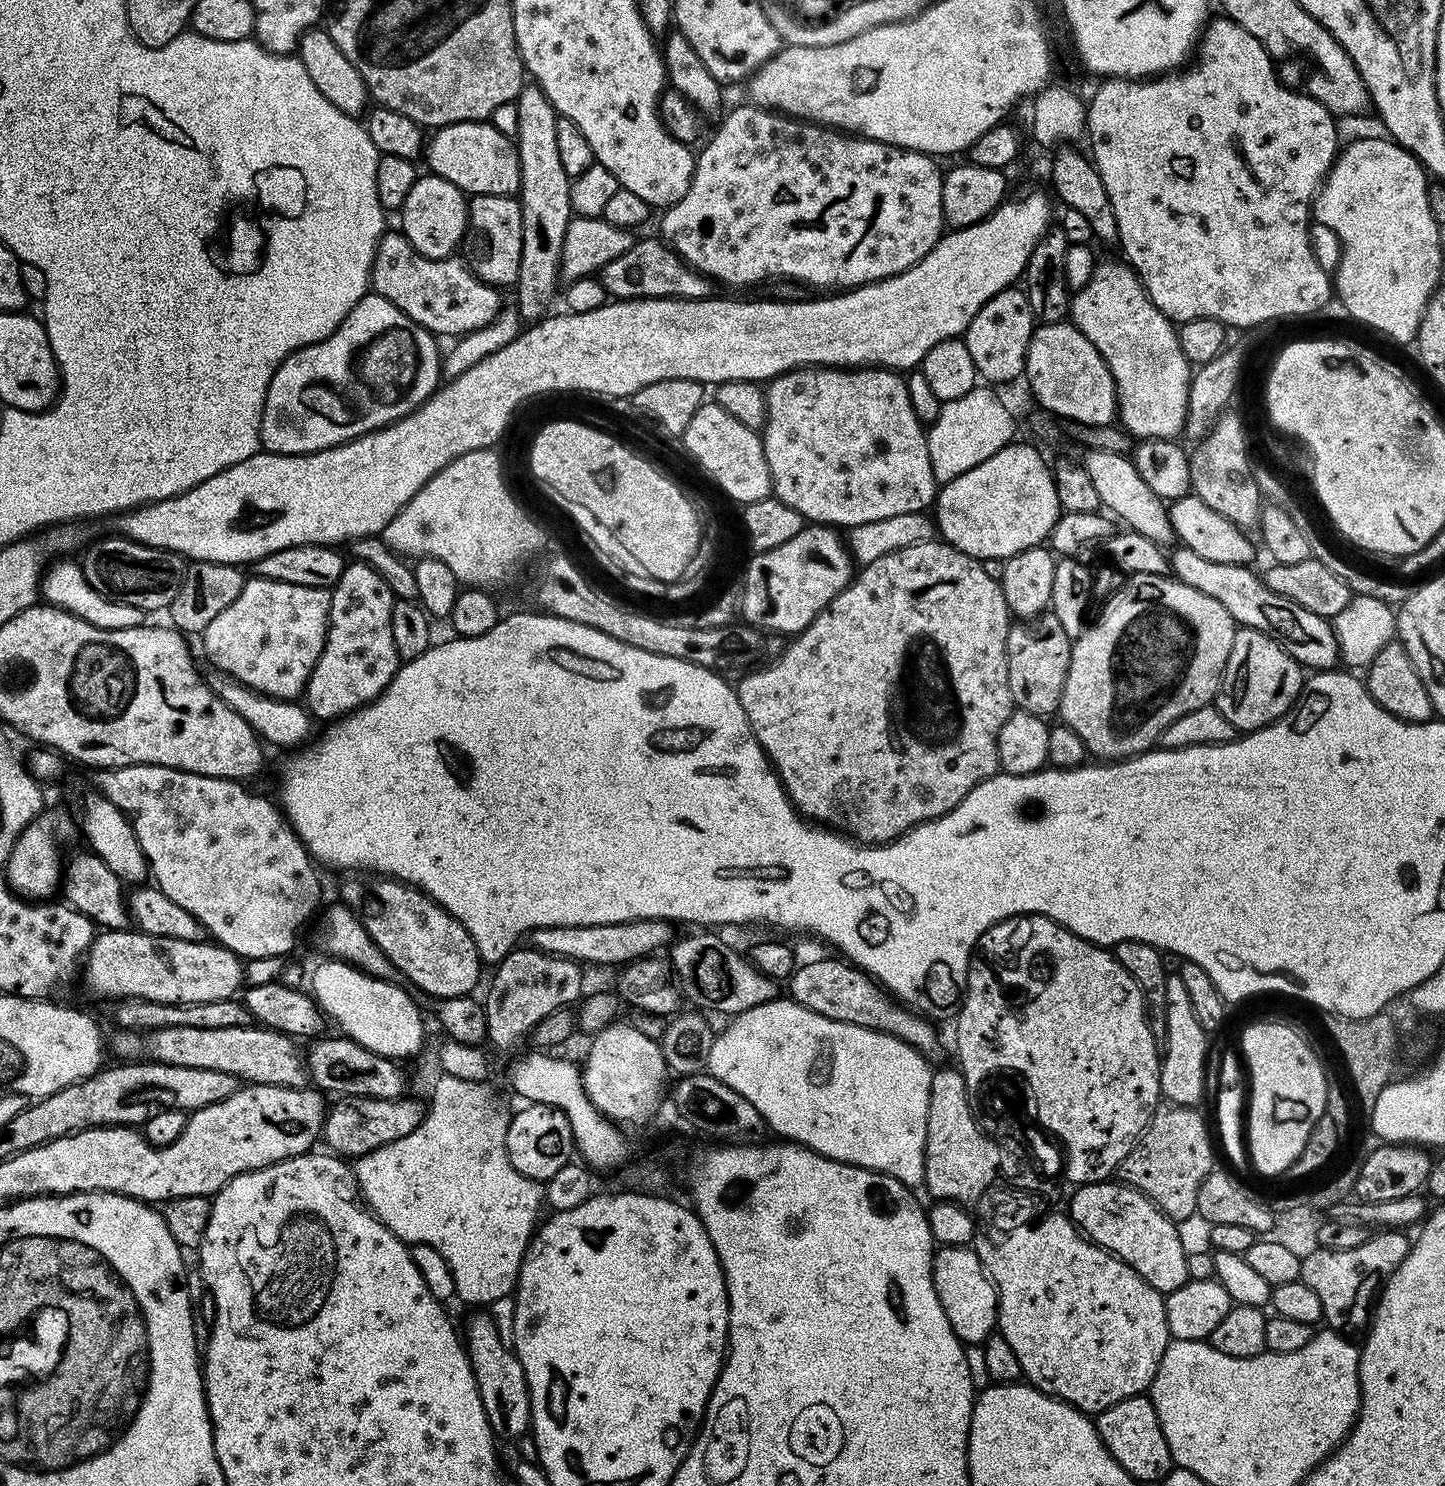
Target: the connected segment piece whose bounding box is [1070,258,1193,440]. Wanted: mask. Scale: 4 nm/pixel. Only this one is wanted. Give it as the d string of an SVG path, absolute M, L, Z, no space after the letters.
M1123 259L1108 260L1097 263L1094 274L1090 278L1090 282L1086 282L1086 286L1075 289L1072 306L1070 309L1070 322L1078 330L1082 330L1082 334L1086 334L1086 338L1090 338L1090 342L1094 342L1094 350L1098 350L1098 354L1102 354L1102 358L1106 362L1106 366L1110 366L1110 374L1116 383L1116 406L1118 409L1119 423L1124 423L1124 428L1130 435L1136 436L1140 440L1153 440L1154 438L1162 438L1163 440L1176 440L1184 431L1184 423L1186 422L1186 410L1188 409L1188 391L1192 385L1193 369L1188 363L1186 354L1182 354L1182 346L1180 345L1180 334L1177 325L1168 319L1166 314L1162 314L1162 310L1158 310L1158 306L1154 306L1154 302L1146 294L1146 290L1142 286L1142 282L1136 277L1136 272Z

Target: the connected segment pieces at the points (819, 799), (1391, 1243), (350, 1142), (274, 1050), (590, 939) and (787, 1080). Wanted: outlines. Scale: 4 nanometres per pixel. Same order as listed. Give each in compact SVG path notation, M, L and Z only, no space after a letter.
M934 538L930 542L918 542L918 546L906 546L906 550L894 550L890 554L882 554L882 558L874 558L874 562L863 565L853 575L851 582L818 613L814 618L814 622L810 622L810 626L793 639L796 640L793 644L791 641L775 660L763 665L759 670L749 671L739 677L739 679L741 678L740 684L735 685L738 702L742 706L742 710L746 710L746 718L752 728L752 733L756 735L756 741L763 746L764 753L768 755L776 775L780 777L780 782L784 785L784 793L792 799L792 804L801 816L821 826L831 826L864 846L889 844L890 841L897 840L898 837L909 832L916 825L922 824L926 820L936 820L939 816L945 816L946 813L952 812L954 806L958 806L958 802L962 802L962 798L966 798L966 794L970 794L970 790L974 790L974 786L978 786L983 780L988 780L990 777L997 775L1000 766L998 762L998 730L1006 722L1006 718L1010 718L1010 714L1014 710L1012 695L1010 694L1010 682L1008 681L1008 629L1010 619L1008 620L1007 599L1009 600L1009 597L1006 595L1001 581L990 578L990 574L986 574L986 570L982 570L980 561L976 557L967 556L962 550L958 550L953 544L949 544L940 538Z
M1380 1230L1369 1235L1362 1246L1354 1246L1354 1250L1338 1250L1331 1252L1329 1248L1313 1247L1309 1256L1300 1261L1300 1281L1322 1302L1323 1323L1329 1329L1341 1334L1353 1334L1361 1328L1367 1329L1370 1324L1370 1313L1374 1301L1381 1291L1382 1285L1389 1276L1398 1270L1402 1258L1406 1258L1410 1240L1400 1230Z
M365 1096L337 1099L336 1105L327 1109L324 1118L323 1143L328 1143L332 1147L329 1149L341 1158L355 1158L390 1142L398 1142L398 1138L406 1138L406 1134L413 1132L426 1115L423 1103L420 1105L418 1101L408 1099L387 1100Z
M170 1026L154 1028L147 1034L140 1030L120 1030L110 1040L110 1052L124 1062L136 1062L148 1051L157 1064L194 1066L198 1070L222 1070L234 1074L237 1081L302 1088L309 1083L305 1053L297 1041L285 1032L273 1032L263 1026L226 1026L222 1030L206 1030L202 1026Z
M631 920L617 924L599 924L598 926L562 926L561 928L537 928L531 933L531 947L539 952L548 952L551 956L561 956L574 960L581 965L618 964L625 966L640 957L651 957L659 953L659 948L667 949L673 943L673 925L667 920Z
M777 998L770 1002L762 1002L762 1006L754 1006L745 1012L739 1012L727 1021L728 1025L716 1036L716 1041L706 1048L706 1071L708 1075L718 1078L718 1082L726 1082L730 1090L742 1094L758 1114L762 1114L765 1125L777 1132L777 1137L785 1141L801 1144L804 1148L814 1150L820 1156L837 1160L850 1166L865 1168L871 1172L881 1172L890 1178L898 1178L907 1188L915 1189L924 1182L924 1147L926 1146L926 1118L930 1110L930 1082L934 1071L929 1057L922 1055L914 1046L902 1042L898 1037L879 1032L866 1026L854 1026L850 1022L834 1022L834 1018L822 1018L822 1014L814 1014L814 1010L806 1010L797 1000Z

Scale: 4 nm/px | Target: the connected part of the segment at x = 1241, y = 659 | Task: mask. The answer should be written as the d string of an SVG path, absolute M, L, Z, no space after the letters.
M1237 627L1214 703L1241 733L1257 732L1293 711L1304 690L1305 679L1305 669L1277 640L1253 628Z

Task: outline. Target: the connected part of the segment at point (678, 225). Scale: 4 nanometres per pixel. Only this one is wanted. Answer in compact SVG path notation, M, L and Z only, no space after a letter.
M751 102L740 104L720 125L716 128L716 133L708 140L708 145L696 156L696 170L692 173L692 181L690 182L690 190L686 190L686 194L663 213L664 221L661 222L660 228L664 231L663 239L666 241L669 248L675 250L688 265L695 268L696 271L707 276L709 280L717 285L729 284L732 288L752 288L755 284L764 284L767 280L771 282L795 282L797 285L809 284L812 288L824 288L820 290L851 290L859 288L861 284L873 284L876 280L885 280L891 276L896 276L900 272L905 272L907 268L913 268L922 258L926 258L926 254L930 254L930 250L934 250L934 246L944 235L946 225L944 222L944 211L942 210L942 168L939 168L937 161L933 157L927 156L924 152L915 152L909 148L893 148L892 145L886 142L878 142L877 140L867 140L866 137L859 134L849 134L843 130L829 128L822 124L814 124L807 120L798 120L794 116L785 116L775 110L761 108Z

